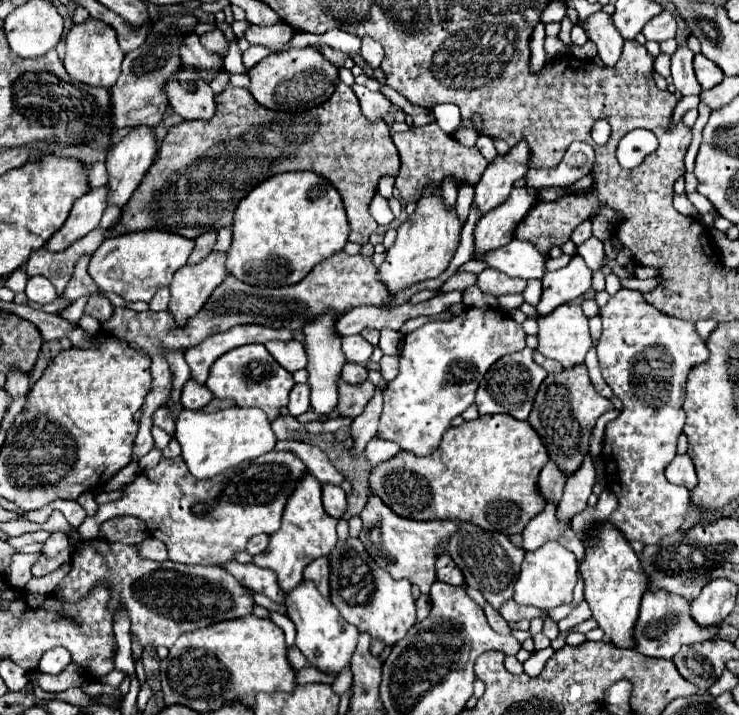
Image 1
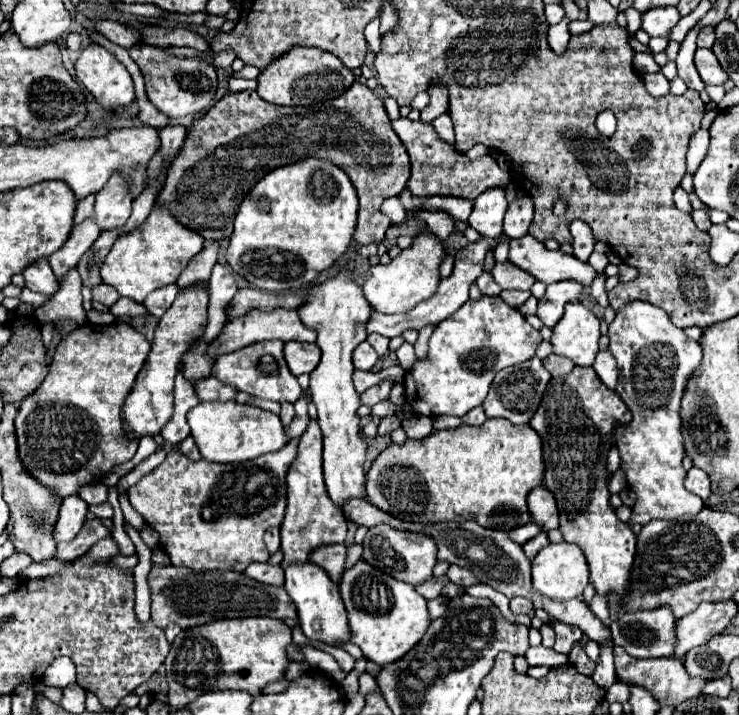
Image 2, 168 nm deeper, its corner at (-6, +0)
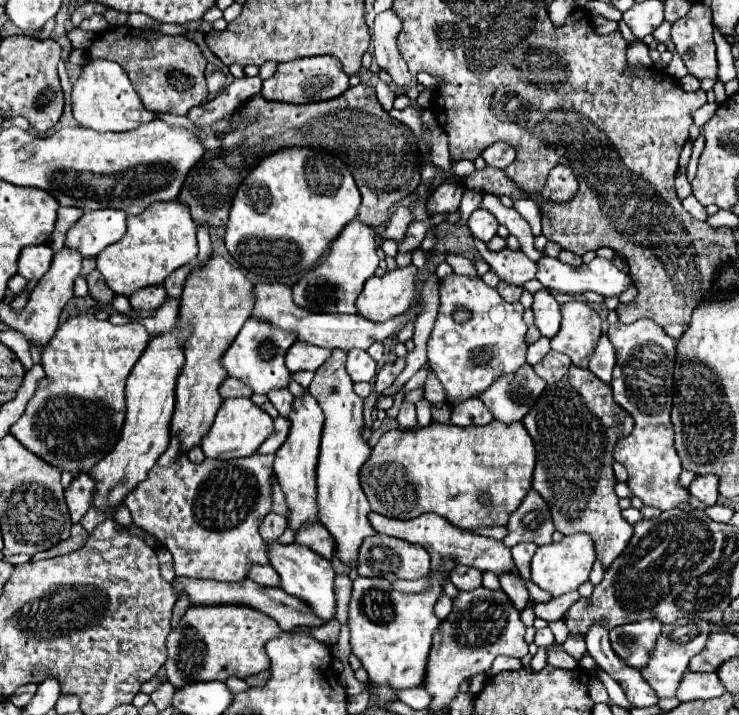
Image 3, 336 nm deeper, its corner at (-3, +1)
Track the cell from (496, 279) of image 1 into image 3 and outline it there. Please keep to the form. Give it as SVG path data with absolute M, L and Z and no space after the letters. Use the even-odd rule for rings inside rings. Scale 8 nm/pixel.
M473 238L476 249L480 251L482 259L490 265L490 269L506 283L524 285L526 281L534 279L536 263L530 261L522 251L512 251L504 247L502 251L490 251L484 242Z

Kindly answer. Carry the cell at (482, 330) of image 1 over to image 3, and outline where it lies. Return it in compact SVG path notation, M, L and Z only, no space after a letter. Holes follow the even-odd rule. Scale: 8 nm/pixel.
M450 273L440 283L440 309L434 329L428 339L428 363L444 385L452 403L462 403L486 391L500 375L516 373L526 361L524 343L526 323L522 321L524 307L520 303L502 301L496 289L488 287L480 277L464 277ZM454 307L468 307L472 317L466 323L452 319Z

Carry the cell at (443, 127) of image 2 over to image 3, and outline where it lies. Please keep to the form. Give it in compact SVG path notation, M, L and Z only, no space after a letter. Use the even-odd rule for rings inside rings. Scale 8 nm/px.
M456 161L456 163L452 163L452 171L458 177L470 177L476 171L476 167L472 161Z

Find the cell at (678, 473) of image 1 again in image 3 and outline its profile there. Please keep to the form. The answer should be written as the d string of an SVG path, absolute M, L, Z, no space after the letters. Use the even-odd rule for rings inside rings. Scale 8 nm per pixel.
M700 475L692 481L688 491L690 491L692 497L698 497L702 503L714 505L718 501L718 495L720 495L718 493L718 483L720 483L720 479L714 477L714 475Z

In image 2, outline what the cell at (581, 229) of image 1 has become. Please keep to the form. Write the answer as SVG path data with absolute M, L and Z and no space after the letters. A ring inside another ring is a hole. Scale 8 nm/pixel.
M575 220L575 222L571 222L571 236L573 236L573 248L575 248L573 256L587 262L595 246L591 228L587 224L583 224L581 220Z

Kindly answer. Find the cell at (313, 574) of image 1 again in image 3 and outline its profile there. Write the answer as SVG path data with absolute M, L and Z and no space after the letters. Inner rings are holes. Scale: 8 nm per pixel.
M318 521L302 525L302 529L298 529L298 533L296 533L296 543L308 545L312 551L316 551L318 555L322 555L326 559L334 557L334 539L328 533L328 529L324 525L320 525Z

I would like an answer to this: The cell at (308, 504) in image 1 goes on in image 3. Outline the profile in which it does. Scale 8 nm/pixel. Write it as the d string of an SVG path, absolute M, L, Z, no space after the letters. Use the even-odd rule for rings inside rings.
M308 389L302 397L296 397L292 403L292 411L286 417L290 421L290 433L282 447L276 451L274 459L274 475L282 485L286 495L290 517L288 523L294 531L298 531L306 521L318 521L318 507L316 507L316 463L318 463L318 449L324 425L324 413L316 399L310 397Z

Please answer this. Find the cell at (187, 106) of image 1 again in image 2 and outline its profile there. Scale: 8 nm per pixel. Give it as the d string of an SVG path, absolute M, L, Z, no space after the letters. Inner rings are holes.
M141 44L129 50L131 58L137 62L145 76L145 90L147 98L169 118L199 114L207 110L215 100L217 90L217 74L215 68L205 64L199 58L181 58L181 56L169 56L161 48Z

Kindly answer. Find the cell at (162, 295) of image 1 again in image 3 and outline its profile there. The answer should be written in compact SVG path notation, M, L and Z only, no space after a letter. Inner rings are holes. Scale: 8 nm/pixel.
M162 285L144 287L144 289L138 289L136 293L132 293L132 297L128 301L130 301L130 307L136 313L156 311L166 301L166 293L164 293L164 287Z

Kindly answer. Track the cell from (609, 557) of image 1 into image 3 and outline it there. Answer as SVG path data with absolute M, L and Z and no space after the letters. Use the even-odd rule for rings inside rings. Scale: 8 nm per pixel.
M572 365L562 381L552 387L546 385L522 423L536 447L532 489L550 505L552 519L556 521L554 527L564 535L592 535L596 555L608 569L634 533L620 513L612 471L612 449L620 437L632 433L632 417L614 403L608 383L600 381L592 371Z

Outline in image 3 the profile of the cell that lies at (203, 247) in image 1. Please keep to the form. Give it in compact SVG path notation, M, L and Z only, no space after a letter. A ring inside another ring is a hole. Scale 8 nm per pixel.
M184 265L184 267L176 269L172 275L166 277L164 289L168 293L168 299L178 299L182 295L182 287L184 287L184 281L186 281L188 273L190 273L190 265Z

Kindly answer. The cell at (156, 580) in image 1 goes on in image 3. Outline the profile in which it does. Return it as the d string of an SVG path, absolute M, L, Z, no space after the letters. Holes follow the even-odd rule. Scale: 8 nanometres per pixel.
M178 577L174 579L172 587L180 593L186 591L190 597L190 603L194 605L224 605L224 603L242 603L242 605L250 605L258 611L264 611L266 615L270 615L272 619L276 619L276 623L282 627L282 631L290 631L292 627L298 625L306 625L306 627L320 627L326 621L320 621L320 617L312 617L312 609L308 609L308 605L304 605L304 601L296 601L296 597L284 593L278 587L262 587L258 583L254 583L252 579L244 579L242 583L220 583L220 581L200 581L200 579L186 579L186 577Z

